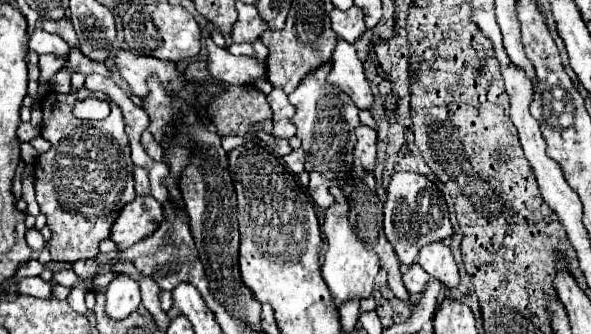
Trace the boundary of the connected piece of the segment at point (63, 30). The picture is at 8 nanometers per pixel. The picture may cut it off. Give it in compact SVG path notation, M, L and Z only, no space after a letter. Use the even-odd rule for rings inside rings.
M42 17L42 29L48 31L48 33L54 33L54 35L60 35L64 41L68 41L68 45L78 45L76 31L74 31L74 27L72 27L68 17L62 17L58 21Z

